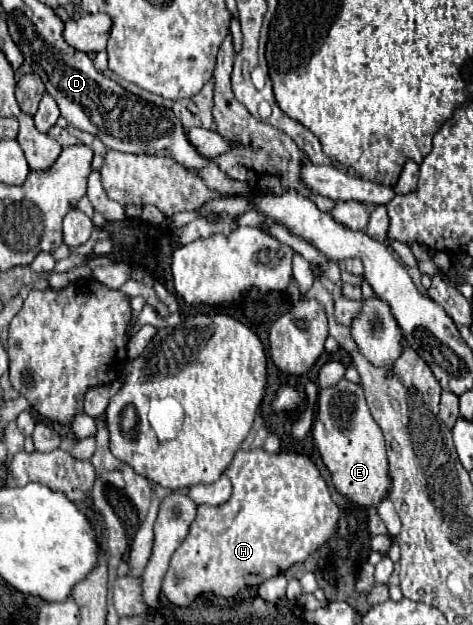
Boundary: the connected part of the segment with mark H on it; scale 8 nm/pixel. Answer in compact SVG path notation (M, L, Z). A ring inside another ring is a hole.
M261 447L255 451L237 451L225 475L233 483L231 499L217 507L197 507L197 517L191 523L189 535L175 549L163 577L163 593L175 605L191 605L201 593L235 597L243 587L261 585L265 579L287 571L291 565L303 563L337 533L339 507L331 499L319 469L307 455L293 451L267 453L261 451Z

